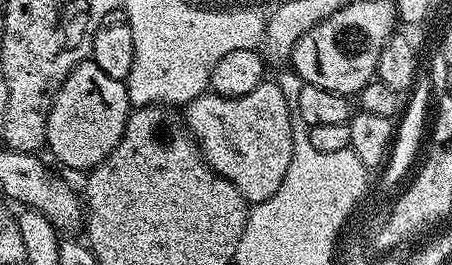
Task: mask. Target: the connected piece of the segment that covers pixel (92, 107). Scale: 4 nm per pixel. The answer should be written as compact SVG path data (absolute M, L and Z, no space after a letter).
M85 60L69 71L53 99L46 148L51 149L52 155L67 169L93 170L104 161L109 151L113 151L113 147L117 147L117 143L121 143L132 112L126 84L105 75L95 61Z

